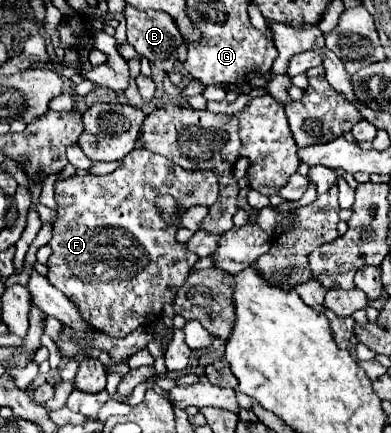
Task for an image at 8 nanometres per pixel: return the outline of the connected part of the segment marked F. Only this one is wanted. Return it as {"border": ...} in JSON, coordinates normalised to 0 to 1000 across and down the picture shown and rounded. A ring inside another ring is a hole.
{"border":[[[353,342],[338,346],[312,379],[271,406],[184,406],[143,420],[143,508],[133,531],[133,554],[123,568],[133,587],[123,596],[123,647],[138,665],[164,674],[184,693],[215,739],[240,748],[240,758],[271,767],[286,781],[317,781],[353,753],[394,744],[414,707],[445,693],[445,670],[471,656],[486,633],[486,619],[506,605],[506,591],[481,582],[471,564],[450,559],[450,517],[425,517],[399,476],[394,457],[409,448],[445,453],[465,485],[486,476],[542,476],[558,457],[558,411],[537,393],[471,393],[440,379],[409,356]],[[235,637],[302,637],[292,647],[235,647]]]}

